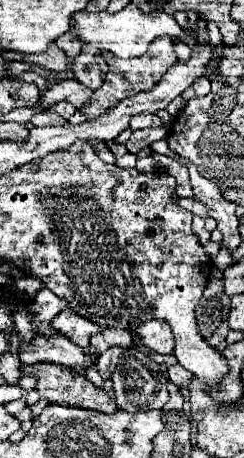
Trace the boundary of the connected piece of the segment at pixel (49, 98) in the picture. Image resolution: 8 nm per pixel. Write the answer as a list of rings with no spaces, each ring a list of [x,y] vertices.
[[[60,80],[60,82],[50,84],[48,90],[40,96],[38,108],[48,110],[62,100],[70,102],[76,108],[82,108],[90,100],[90,94],[92,94],[92,90],[86,90],[82,84],[78,84],[74,80]]]

